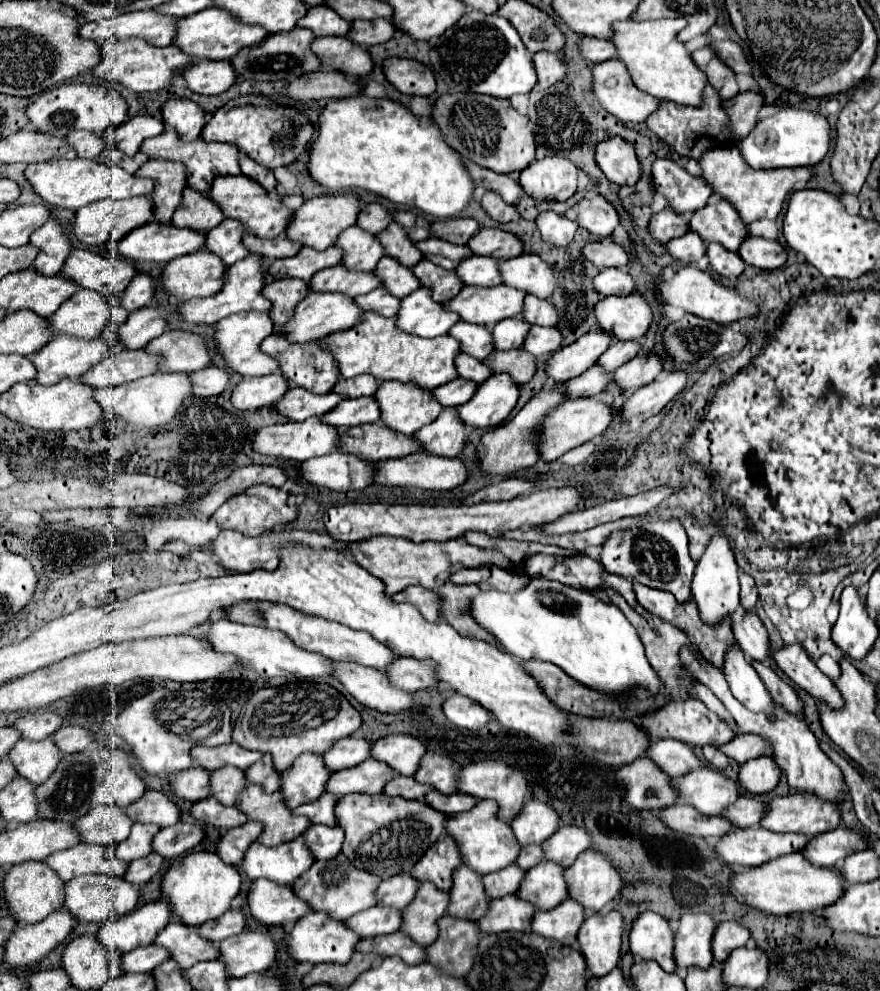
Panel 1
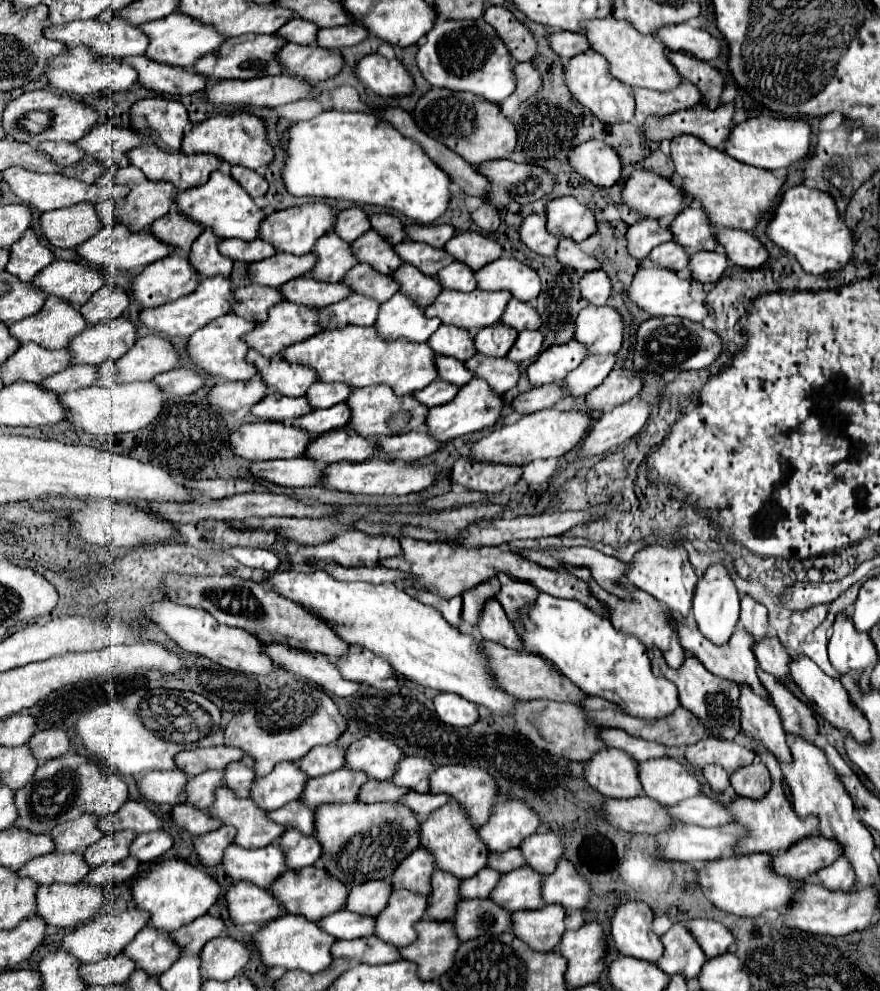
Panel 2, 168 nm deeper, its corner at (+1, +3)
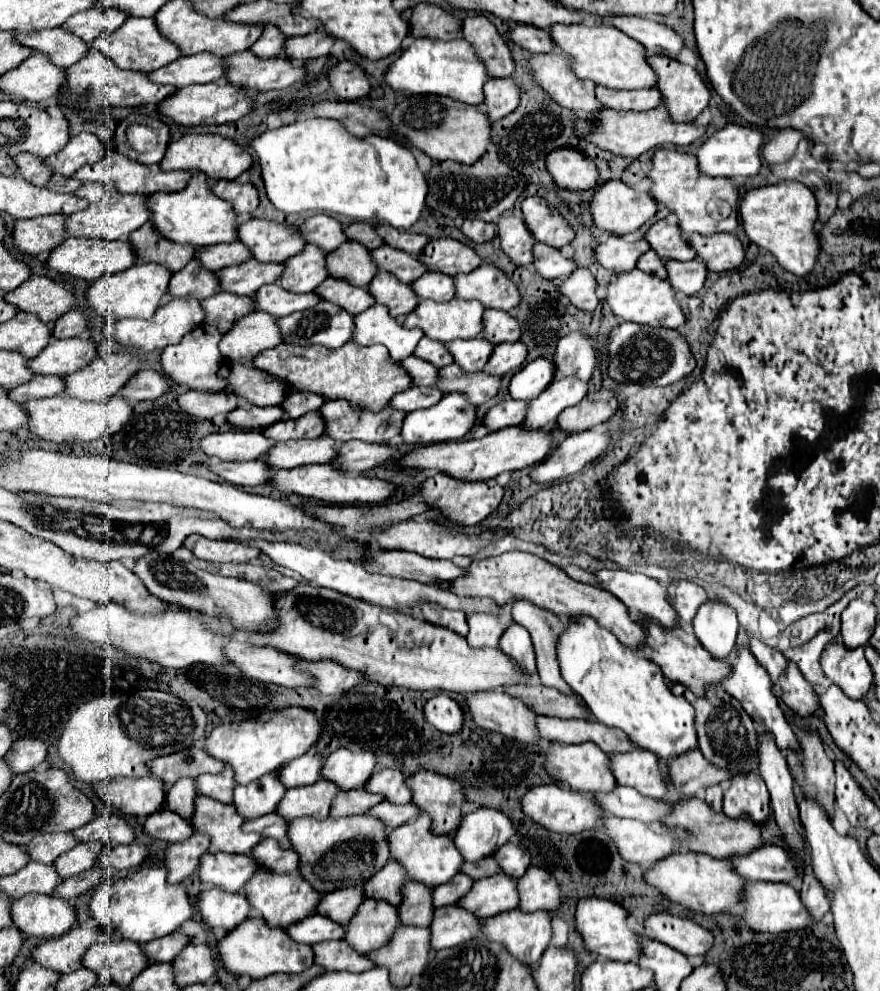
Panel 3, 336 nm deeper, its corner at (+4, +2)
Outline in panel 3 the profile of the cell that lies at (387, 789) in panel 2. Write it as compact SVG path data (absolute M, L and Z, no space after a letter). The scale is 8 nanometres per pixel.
M352 789L352 791L342 791L340 797L336 797L336 803L332 805L332 817L340 815L354 815L354 813L368 813L374 805L384 801L382 795L368 793L364 789Z

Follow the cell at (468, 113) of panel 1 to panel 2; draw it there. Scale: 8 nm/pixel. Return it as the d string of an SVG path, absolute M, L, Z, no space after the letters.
M431 88L425 92L413 110L415 124L435 138L437 142L443 142L449 150L455 150L457 154L463 154L471 166L477 166L485 160L497 160L497 158L509 158L517 144L517 132L509 118L505 118L497 104L487 102L485 98L479 98L471 92L453 92L445 88Z

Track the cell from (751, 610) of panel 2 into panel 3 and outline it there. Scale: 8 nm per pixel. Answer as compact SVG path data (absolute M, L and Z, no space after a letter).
M750 637L750 651L752 655L756 657L756 661L768 671L770 679L776 681L780 677L780 671L784 671L784 663L786 663L786 657L774 649L774 647L768 647L764 645L760 639L756 637Z

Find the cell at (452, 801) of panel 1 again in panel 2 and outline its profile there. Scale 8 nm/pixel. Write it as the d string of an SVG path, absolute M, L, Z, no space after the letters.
M409 792L401 800L405 802L405 806L409 810L415 810L415 816L421 820L427 814L431 814L433 810L441 808L445 802L449 802L449 796L445 796L445 794L417 794L417 792Z

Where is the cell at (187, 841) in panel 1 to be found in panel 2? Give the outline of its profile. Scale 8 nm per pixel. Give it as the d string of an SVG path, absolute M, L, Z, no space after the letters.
M155 830L151 834L139 834L131 842L129 856L141 858L141 862L149 862L159 858L163 852L167 852L173 846L173 838L165 830Z

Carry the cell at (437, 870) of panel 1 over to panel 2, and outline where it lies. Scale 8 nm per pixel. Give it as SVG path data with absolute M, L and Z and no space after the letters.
M419 848L413 850L391 876L391 888L395 890L413 890L415 894L427 896L431 892L431 874L435 870L433 858L427 854L427 850Z

